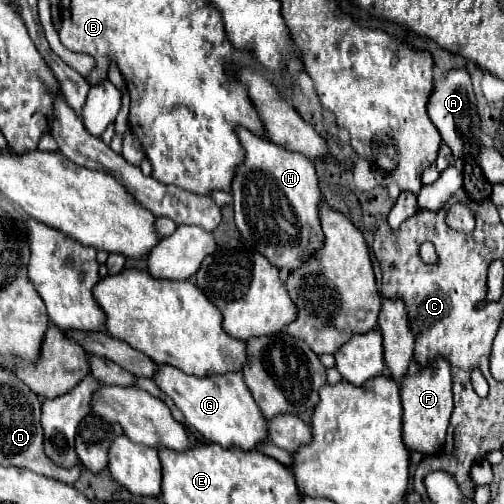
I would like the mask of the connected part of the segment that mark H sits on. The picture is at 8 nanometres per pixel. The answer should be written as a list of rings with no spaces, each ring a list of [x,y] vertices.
[[[236,127],[236,135],[244,149],[244,161],[234,171],[232,197],[234,219],[242,237],[260,251],[278,269],[296,269],[308,253],[314,253],[324,235],[318,219],[322,199],[318,177],[312,161],[300,153],[288,153],[282,145],[272,143],[244,127]]]

